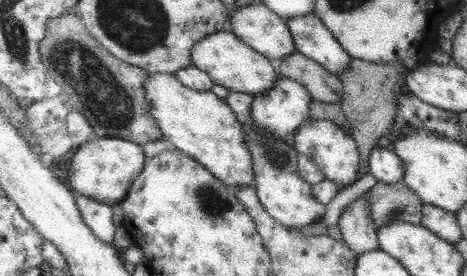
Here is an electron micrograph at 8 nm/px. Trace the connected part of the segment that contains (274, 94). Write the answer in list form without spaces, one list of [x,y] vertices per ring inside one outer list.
[[[279,74],[279,81],[271,91],[265,91],[263,95],[255,96],[252,110],[252,124],[248,127],[263,131],[267,137],[279,137],[283,139],[286,135],[294,134],[299,127],[310,119],[311,103],[313,97],[307,87],[295,79],[289,79]]]

